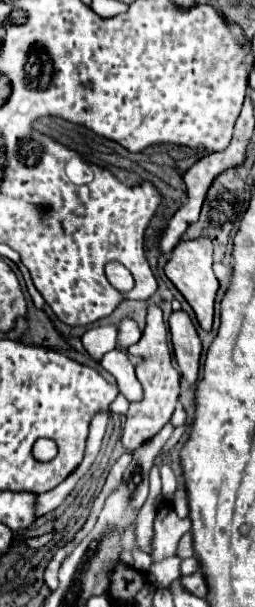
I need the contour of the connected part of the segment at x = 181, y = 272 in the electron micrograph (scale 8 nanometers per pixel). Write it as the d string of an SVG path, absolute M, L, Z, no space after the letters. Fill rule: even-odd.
M195 238L187 242L179 242L169 256L169 262L165 264L167 278L179 288L179 292L185 296L185 300L195 310L195 316L199 320L199 326L203 330L211 330L213 324L213 304L219 290L219 280L213 274L213 244L209 238Z

